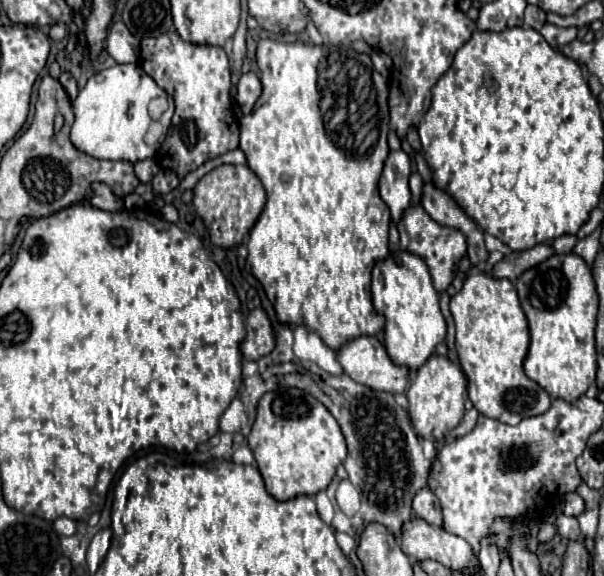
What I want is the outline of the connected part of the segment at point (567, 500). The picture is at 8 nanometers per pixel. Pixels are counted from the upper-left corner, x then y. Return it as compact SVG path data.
M570 493L564 497L562 501L562 507L564 507L564 515L566 517L578 517L580 513L584 513L584 501L578 493Z

